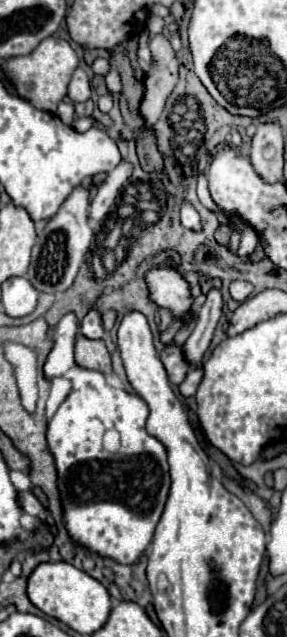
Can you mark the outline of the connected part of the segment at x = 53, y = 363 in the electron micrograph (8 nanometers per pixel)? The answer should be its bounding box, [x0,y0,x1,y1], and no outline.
[45,313,169,563]

